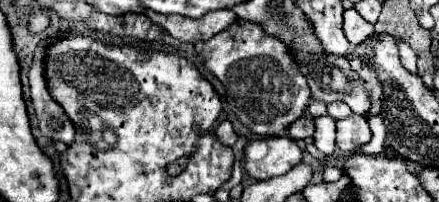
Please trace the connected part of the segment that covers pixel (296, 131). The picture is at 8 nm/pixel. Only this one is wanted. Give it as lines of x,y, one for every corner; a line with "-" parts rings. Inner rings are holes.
301,116
301,118
297,118
297,120
289,126
287,132
289,132
289,136
291,136
293,140
303,140
303,138
313,136
315,124
313,124
313,120
311,120
309,116

